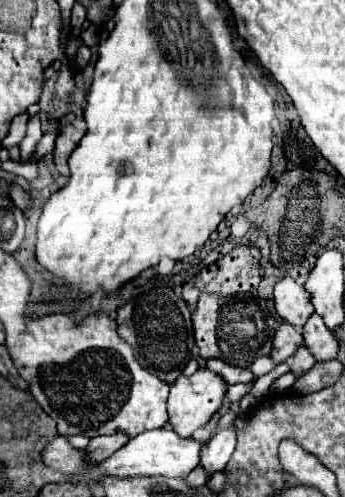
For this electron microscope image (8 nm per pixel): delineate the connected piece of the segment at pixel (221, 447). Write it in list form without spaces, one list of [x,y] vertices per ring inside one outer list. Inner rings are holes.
[[[230,424],[226,428],[216,430],[210,440],[200,450],[200,464],[208,474],[214,474],[218,470],[226,470],[226,464],[236,448],[236,426]]]

